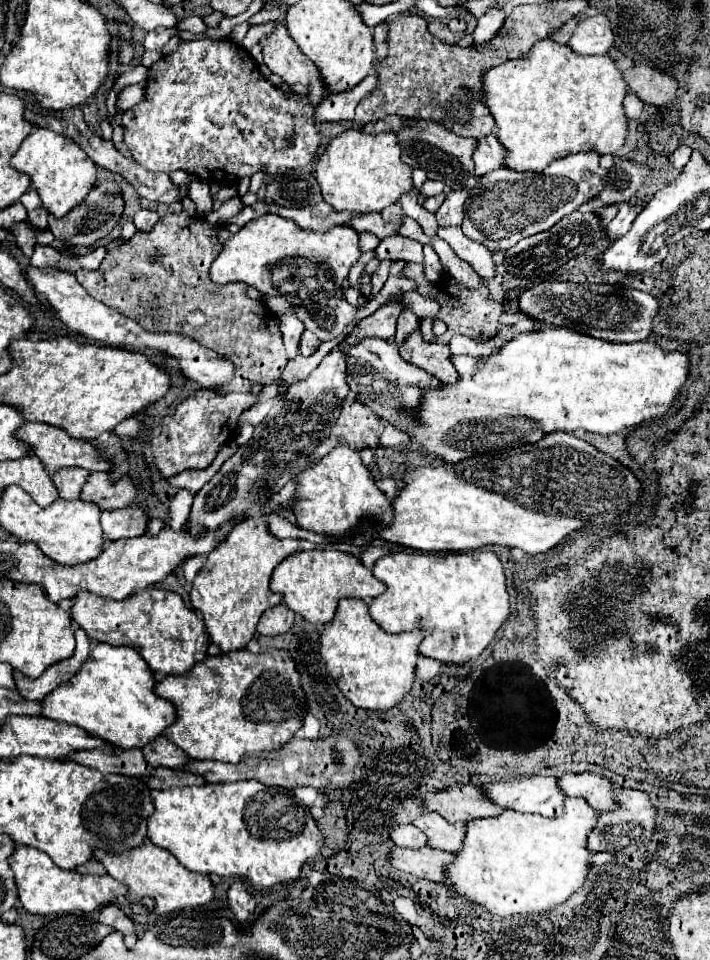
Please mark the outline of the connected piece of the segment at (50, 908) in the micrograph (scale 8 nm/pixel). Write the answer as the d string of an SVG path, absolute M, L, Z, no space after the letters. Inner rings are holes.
M19 846L11 854L9 866L15 874L15 884L19 890L21 906L31 914L73 914L73 912L95 912L117 898L127 894L127 886L105 876L83 876L73 870L63 870L53 864L53 860L31 846Z

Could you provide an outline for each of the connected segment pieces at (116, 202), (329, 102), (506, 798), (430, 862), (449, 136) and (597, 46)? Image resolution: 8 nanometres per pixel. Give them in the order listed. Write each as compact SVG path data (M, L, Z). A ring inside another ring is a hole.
M105 180L103 184L95 184L93 190L89 192L89 196L75 206L75 210L67 212L63 218L49 218L49 230L53 232L53 236L69 246L89 246L101 238L111 236L111 232L119 226L119 220L123 216L125 210L125 202L121 196L121 188L117 182L113 180Z
M369 74L363 82L355 88L339 94L329 94L323 98L321 104L315 106L315 122L339 122L339 120L353 120L355 106L365 98L377 82L377 74Z
M531 776L521 780L499 780L479 784L481 792L497 806L515 812L535 812L557 816L563 812L567 796L559 790L553 776Z
M395 846L389 852L389 864L399 870L407 872L431 882L443 882L443 866L453 860L451 852L433 850L433 848L399 848Z
M405 120L405 128L395 132L401 146L401 158L411 168L421 168L427 172L429 180L439 180L447 186L447 190L471 190L477 186L477 176L473 176L473 152L477 146L475 138L461 138L439 126L437 122L425 120Z
M597 14L577 24L577 30L569 40L569 48L583 56L607 54L609 46L613 46L613 38L615 34L609 24L609 18L605 14Z

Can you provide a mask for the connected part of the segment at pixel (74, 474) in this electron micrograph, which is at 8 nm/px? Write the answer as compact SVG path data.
M65 468L51 476L51 480L59 492L59 498L63 498L63 500L77 500L87 478L89 478L89 474L83 468Z

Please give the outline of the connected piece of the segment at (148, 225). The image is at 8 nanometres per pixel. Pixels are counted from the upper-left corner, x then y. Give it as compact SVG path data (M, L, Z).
M141 208L137 214L135 214L135 226L137 230L151 230L159 220L159 214L153 212L153 210L147 210L147 208Z

